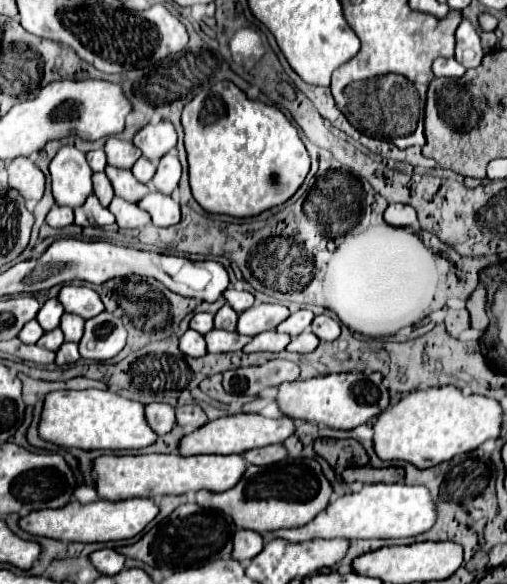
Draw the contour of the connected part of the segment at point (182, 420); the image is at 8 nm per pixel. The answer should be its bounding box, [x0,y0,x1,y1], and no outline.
[176,405,208,431]

